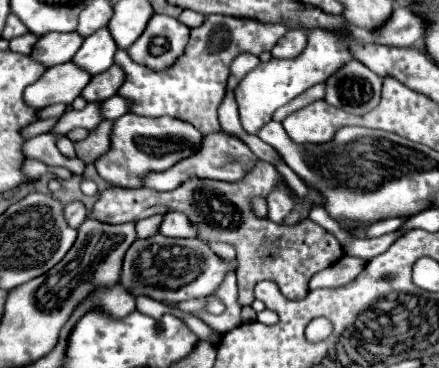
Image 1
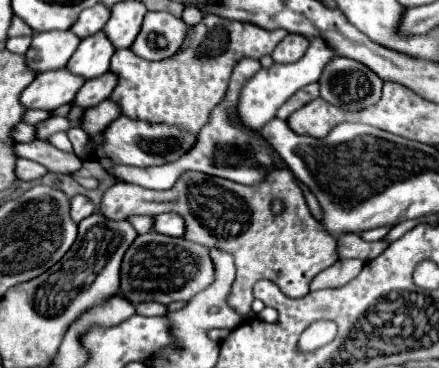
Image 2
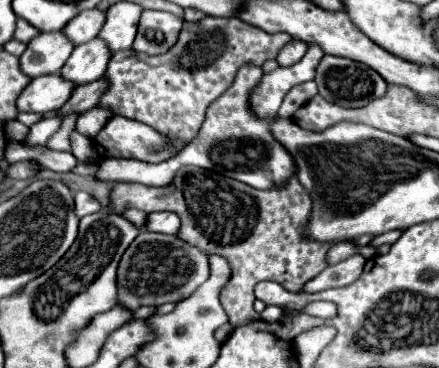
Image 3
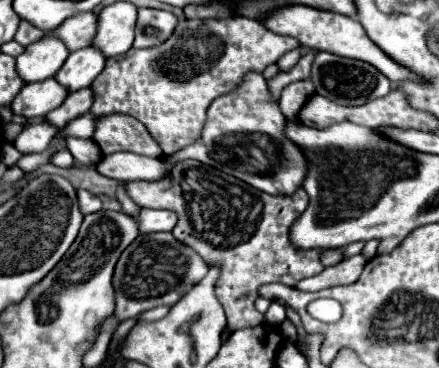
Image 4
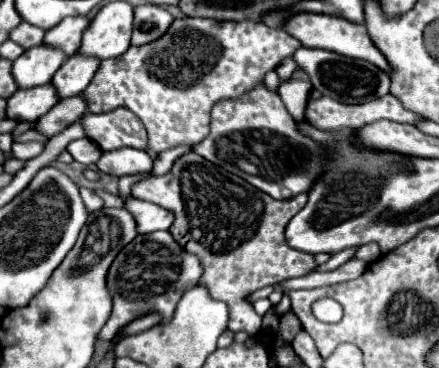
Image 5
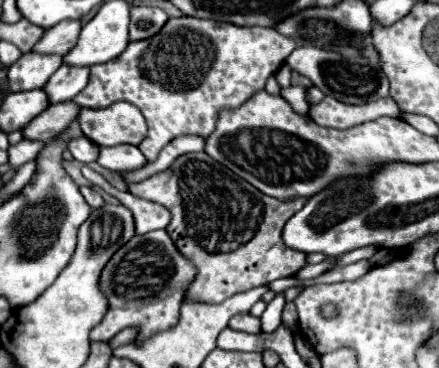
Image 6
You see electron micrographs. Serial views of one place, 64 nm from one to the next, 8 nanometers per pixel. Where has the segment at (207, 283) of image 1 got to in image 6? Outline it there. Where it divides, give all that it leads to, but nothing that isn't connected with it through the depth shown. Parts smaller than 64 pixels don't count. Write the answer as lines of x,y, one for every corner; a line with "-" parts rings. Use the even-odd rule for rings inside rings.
166,230
134,236
126,242
106,264
100,276
100,288
110,300
110,308
104,320
90,332
90,340
108,342
122,328
138,326
138,340
144,340
156,332
168,330
178,322
180,302
188,290
188,284
196,278
196,266
180,254

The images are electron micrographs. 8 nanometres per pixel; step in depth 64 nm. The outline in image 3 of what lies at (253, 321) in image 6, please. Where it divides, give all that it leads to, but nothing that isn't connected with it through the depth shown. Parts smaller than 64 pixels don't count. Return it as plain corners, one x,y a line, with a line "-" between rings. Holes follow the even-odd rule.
184,166
166,188
116,184
110,192
110,206
114,214
124,214
128,208
136,208
146,214
162,210
174,212
182,220
178,238
200,248
208,256
224,256
232,266
232,278
224,286
220,300
234,328
260,318
252,308
256,300
254,286
258,282
272,280
288,292
302,292
304,284
328,266
326,254
332,244
304,240
312,200
296,176
292,176
288,184
278,184
270,190
256,190
232,178
196,166

